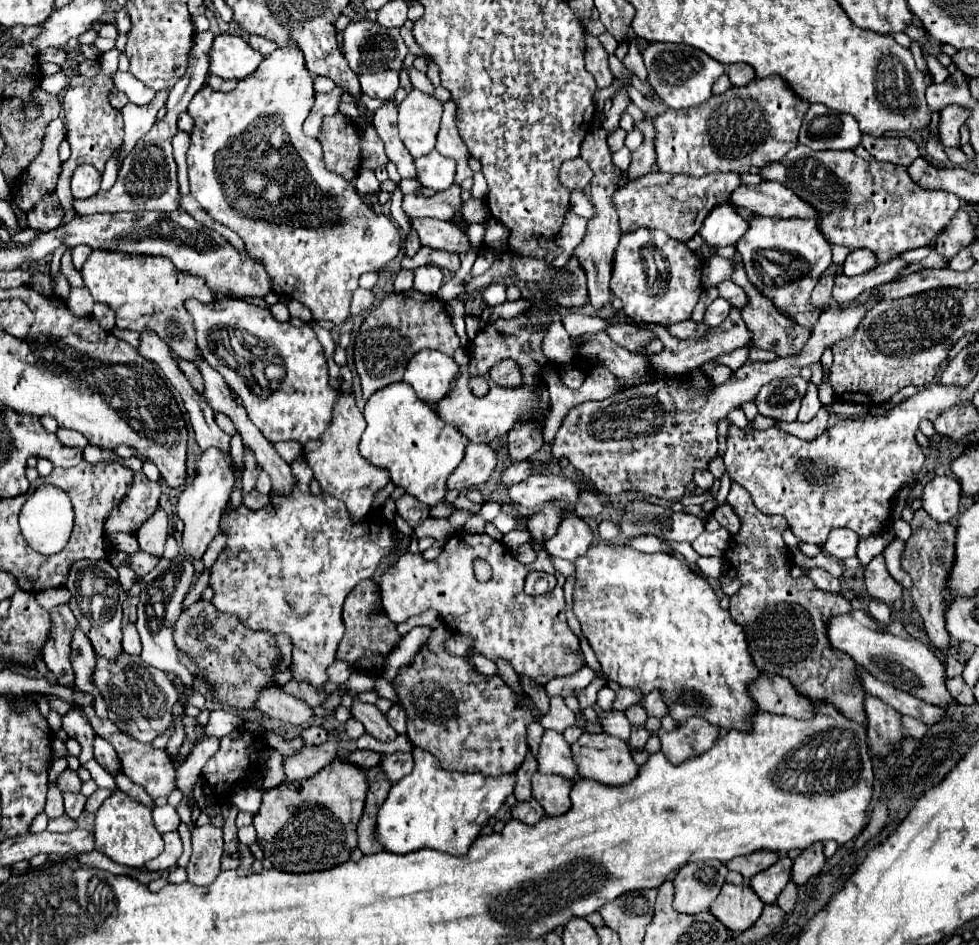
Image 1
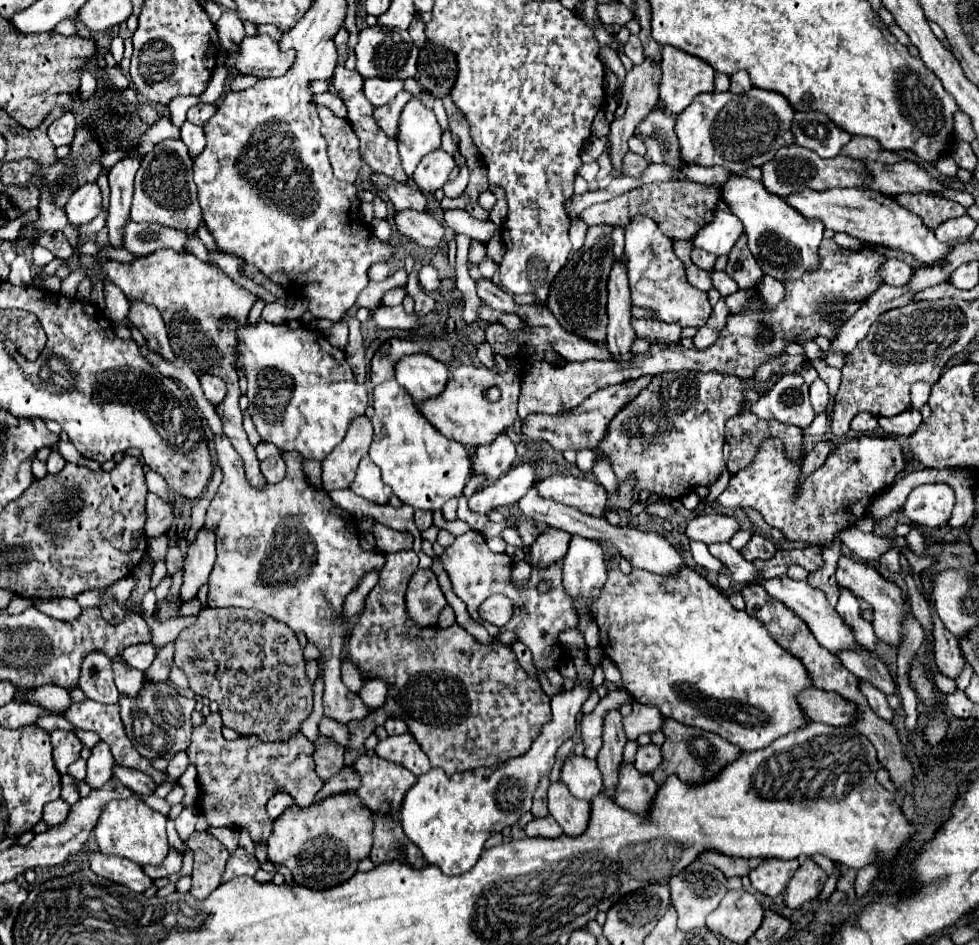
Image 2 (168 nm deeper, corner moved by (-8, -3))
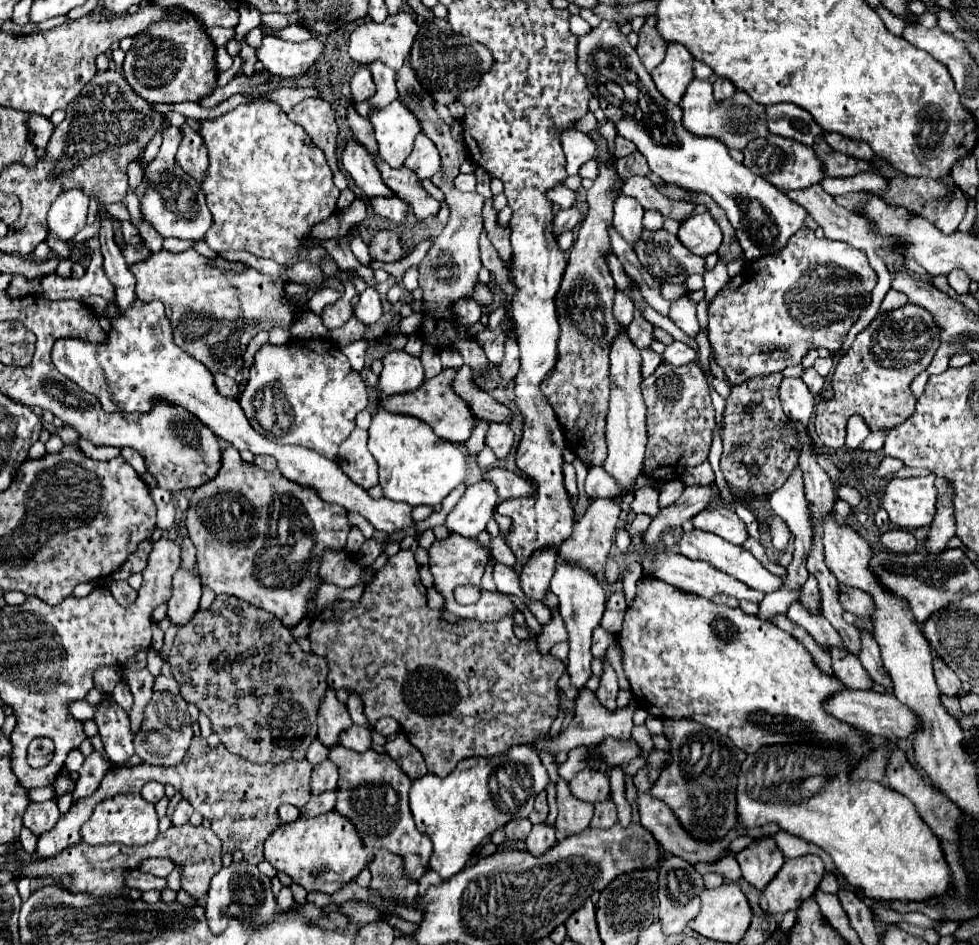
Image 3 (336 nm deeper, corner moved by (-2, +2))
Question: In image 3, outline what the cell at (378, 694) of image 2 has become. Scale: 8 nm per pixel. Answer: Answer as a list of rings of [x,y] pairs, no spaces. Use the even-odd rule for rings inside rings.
[[[351,693],[351,695],[349,695],[349,701],[347,701],[347,709],[349,709],[349,715],[351,715],[353,723],[357,723],[357,725],[367,725],[367,723],[365,723],[365,715],[363,715],[361,695]]]

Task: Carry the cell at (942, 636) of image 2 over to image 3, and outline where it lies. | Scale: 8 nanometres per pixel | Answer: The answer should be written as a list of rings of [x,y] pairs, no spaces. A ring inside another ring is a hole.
[[[937,655],[933,657],[933,671],[935,671],[935,679],[939,689],[945,695],[957,695],[961,689],[961,681],[957,679],[957,675],[953,671],[949,671],[949,667],[943,663],[943,659],[939,659]]]

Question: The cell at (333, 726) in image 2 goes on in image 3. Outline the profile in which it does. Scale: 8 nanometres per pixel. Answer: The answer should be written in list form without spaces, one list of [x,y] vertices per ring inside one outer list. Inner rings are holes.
[[[351,725],[349,729],[345,729],[341,735],[339,735],[339,743],[347,749],[353,749],[353,751],[367,751],[371,747],[371,729],[369,727],[363,727],[363,725]]]

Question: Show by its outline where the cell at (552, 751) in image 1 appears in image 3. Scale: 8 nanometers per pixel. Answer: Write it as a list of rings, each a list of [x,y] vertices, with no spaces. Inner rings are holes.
[[[585,767],[569,781],[569,791],[581,801],[589,801],[589,803],[601,801],[609,797],[609,791],[611,791],[609,777],[601,775],[597,769]]]

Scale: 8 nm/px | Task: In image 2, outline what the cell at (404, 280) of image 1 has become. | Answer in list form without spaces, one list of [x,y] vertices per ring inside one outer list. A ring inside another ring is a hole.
[[[391,288],[391,290],[383,296],[381,306],[397,306],[397,304],[401,304],[401,302],[403,302],[403,294],[405,294],[403,288]]]

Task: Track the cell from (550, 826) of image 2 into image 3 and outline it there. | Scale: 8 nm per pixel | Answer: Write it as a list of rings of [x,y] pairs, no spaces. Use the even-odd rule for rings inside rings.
[[[537,823],[537,825],[533,825],[531,833],[527,835],[525,845],[527,845],[527,851],[529,851],[529,853],[541,855],[541,853],[547,851],[555,841],[557,841],[557,831],[555,831],[555,827],[549,825],[549,823]]]

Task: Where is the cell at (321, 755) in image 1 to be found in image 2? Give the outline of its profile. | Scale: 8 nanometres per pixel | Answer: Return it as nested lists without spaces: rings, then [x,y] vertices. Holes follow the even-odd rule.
[[[413,550],[387,554],[387,564],[381,570],[379,582],[367,594],[365,610],[351,630],[345,658],[359,668],[363,680],[379,678],[387,684],[389,692],[381,708],[367,714],[363,720],[349,724],[349,750],[363,748],[363,742],[375,732],[377,726],[383,726],[385,720],[401,718],[431,760],[431,766],[443,768],[447,776],[465,772],[467,768],[493,766],[497,762],[505,762],[509,758],[525,754],[531,748],[533,740],[539,736],[541,726],[551,720],[549,696],[541,690],[539,680],[531,678],[521,668],[515,652],[511,650],[511,644],[503,644],[499,638],[493,638],[491,644],[483,644],[459,624],[453,624],[449,628],[417,626],[407,616],[405,606],[405,590],[411,576],[417,572],[417,564],[419,558]]]

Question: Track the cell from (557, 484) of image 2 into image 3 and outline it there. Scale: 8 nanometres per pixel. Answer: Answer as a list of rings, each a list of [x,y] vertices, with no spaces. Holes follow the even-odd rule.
[[[597,465],[597,467],[591,467],[587,473],[583,493],[589,499],[605,497],[605,495],[617,495],[617,485],[613,483],[613,479],[609,479],[609,475],[605,475],[605,469]]]

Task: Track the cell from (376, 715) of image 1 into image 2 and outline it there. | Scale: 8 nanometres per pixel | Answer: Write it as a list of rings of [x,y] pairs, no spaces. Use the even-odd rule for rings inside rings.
[[[409,732],[401,734],[401,736],[389,736],[389,738],[385,738],[383,742],[377,744],[375,752],[381,758],[389,760],[389,762],[405,766],[415,776],[421,776],[421,774],[425,774],[431,768],[425,752],[419,748],[417,740]]]

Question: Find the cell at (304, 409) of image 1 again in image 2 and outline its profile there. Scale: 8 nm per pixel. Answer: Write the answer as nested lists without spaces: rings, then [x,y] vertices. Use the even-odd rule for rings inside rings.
[[[263,324],[247,326],[237,330],[239,336],[239,366],[245,368],[249,380],[247,398],[249,414],[257,426],[263,442],[275,444],[279,450],[295,450],[307,460],[325,460],[325,456],[341,444],[347,434],[347,426],[357,416],[365,414],[369,404],[369,392],[363,384],[355,382],[351,366],[347,364],[345,352],[331,346],[325,336],[317,330],[297,328],[289,330],[285,324],[273,326]],[[279,366],[279,372],[291,376],[291,398],[283,414],[275,420],[271,410],[271,368]]]

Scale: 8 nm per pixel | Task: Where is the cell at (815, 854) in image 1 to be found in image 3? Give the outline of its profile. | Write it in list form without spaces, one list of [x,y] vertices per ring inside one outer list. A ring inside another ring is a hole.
[[[817,855],[787,859],[773,883],[763,889],[759,905],[771,915],[783,915],[789,909],[797,909],[803,899],[815,895],[823,875],[825,867]]]

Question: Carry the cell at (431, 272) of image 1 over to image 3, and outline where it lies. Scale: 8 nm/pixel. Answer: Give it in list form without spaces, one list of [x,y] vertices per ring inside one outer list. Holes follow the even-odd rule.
[[[413,265],[407,269],[407,273],[403,275],[403,285],[409,289],[409,291],[415,291],[419,287],[419,267]]]

